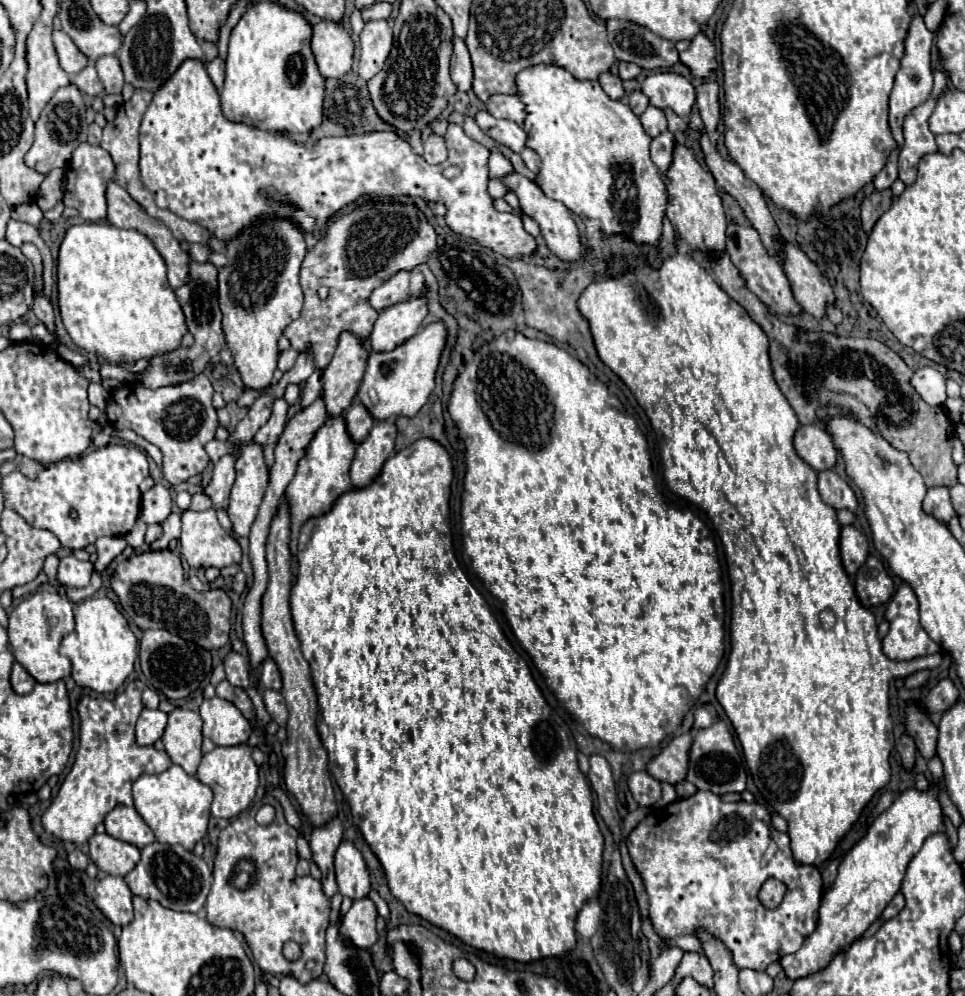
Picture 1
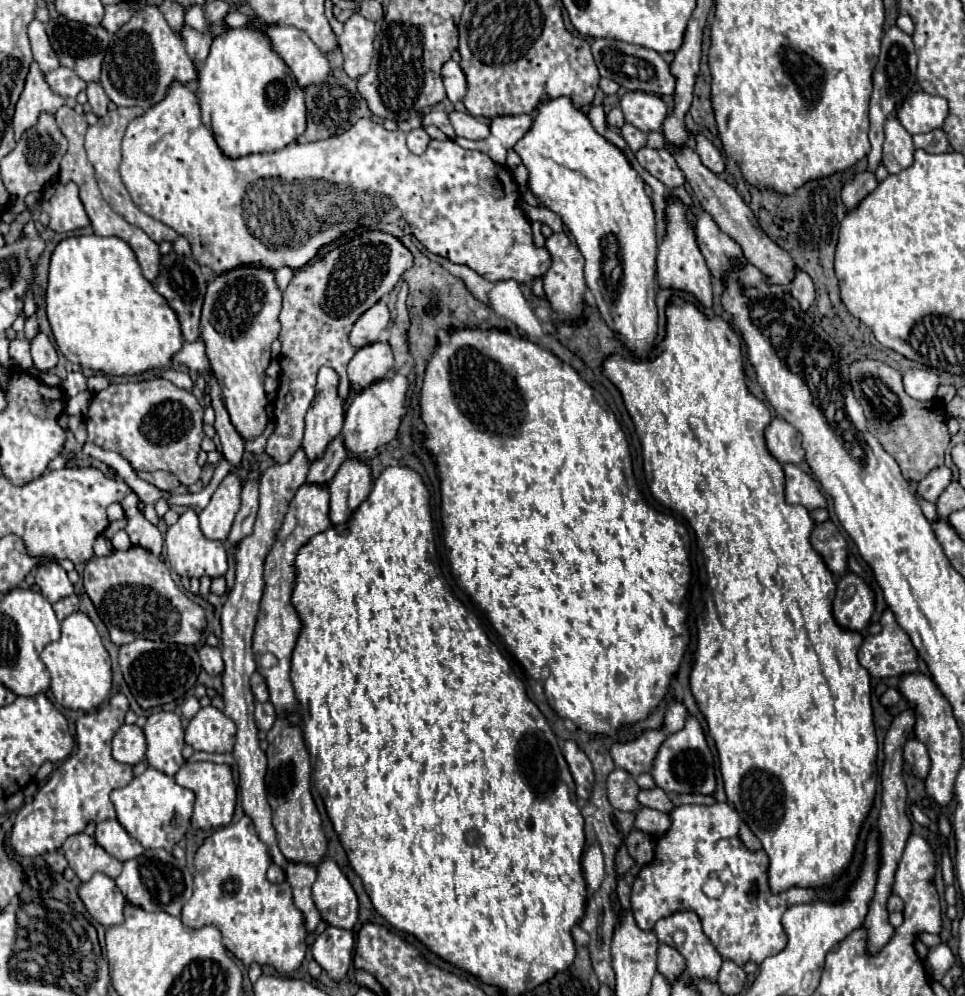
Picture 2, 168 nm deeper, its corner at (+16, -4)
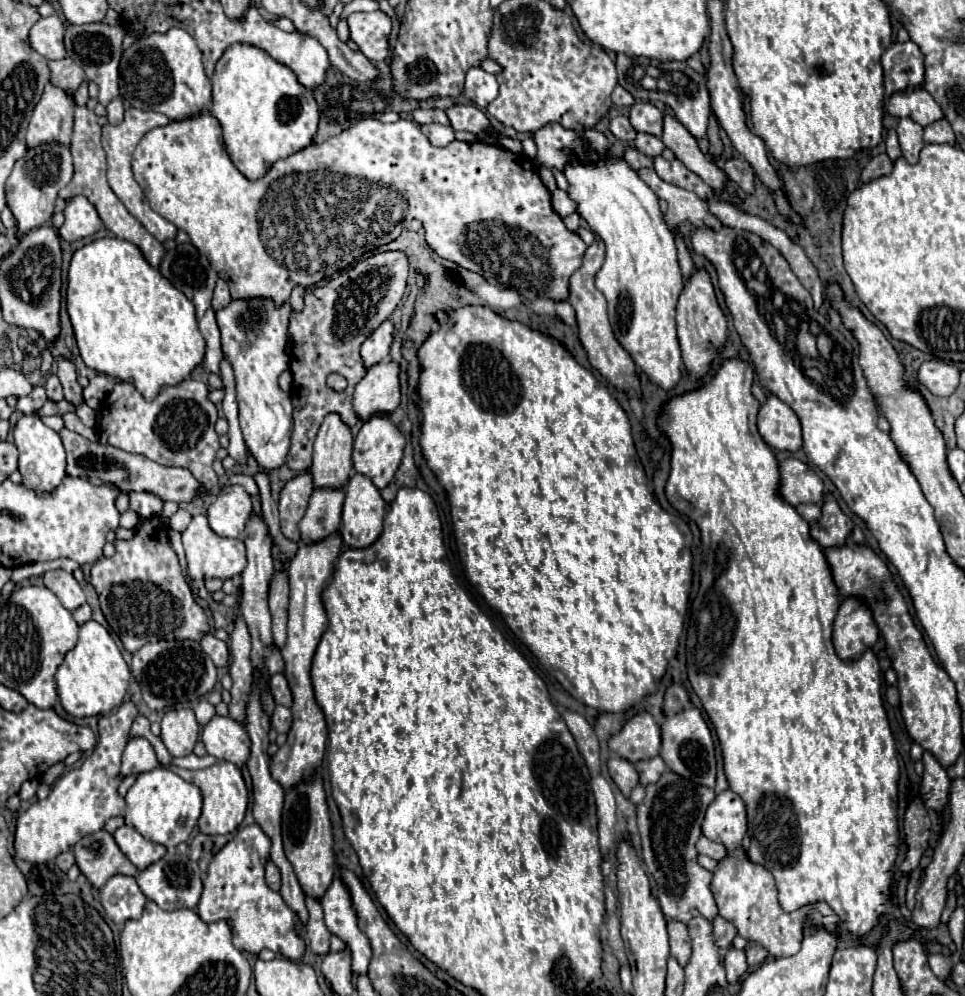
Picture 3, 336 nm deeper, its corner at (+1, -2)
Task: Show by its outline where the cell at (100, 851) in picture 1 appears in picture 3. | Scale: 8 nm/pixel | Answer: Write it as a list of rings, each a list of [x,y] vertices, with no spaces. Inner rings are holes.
[[[107,830],[83,836],[73,850],[77,866],[95,888],[101,888],[115,874],[125,874],[125,876],[137,874],[137,868],[119,850],[117,842]]]

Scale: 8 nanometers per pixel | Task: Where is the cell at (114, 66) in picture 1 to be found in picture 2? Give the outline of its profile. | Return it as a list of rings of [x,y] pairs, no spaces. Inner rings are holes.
[[[88,84],[86,88],[86,94],[88,94],[88,104],[92,106],[92,112],[102,118],[108,110],[108,96],[104,92],[104,88],[100,84]]]

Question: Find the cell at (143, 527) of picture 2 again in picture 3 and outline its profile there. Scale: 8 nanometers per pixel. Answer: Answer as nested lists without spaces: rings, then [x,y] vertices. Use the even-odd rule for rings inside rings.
[[[131,492],[129,494],[129,506],[131,510],[135,510],[139,516],[145,516],[145,518],[151,518],[151,516],[157,516],[161,514],[163,510],[163,500],[161,498],[155,498],[155,494],[143,494],[143,492]]]

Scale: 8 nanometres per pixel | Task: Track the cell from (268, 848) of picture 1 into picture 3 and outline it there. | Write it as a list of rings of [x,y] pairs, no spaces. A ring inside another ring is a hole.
[[[259,824],[239,828],[235,838],[229,840],[209,864],[197,914],[207,924],[225,920],[233,932],[233,946],[239,950],[259,954],[267,948],[287,960],[299,960],[305,954],[305,942],[297,932],[297,926],[301,924],[299,916],[283,902],[283,896],[265,882],[269,848],[271,838],[263,834]]]

